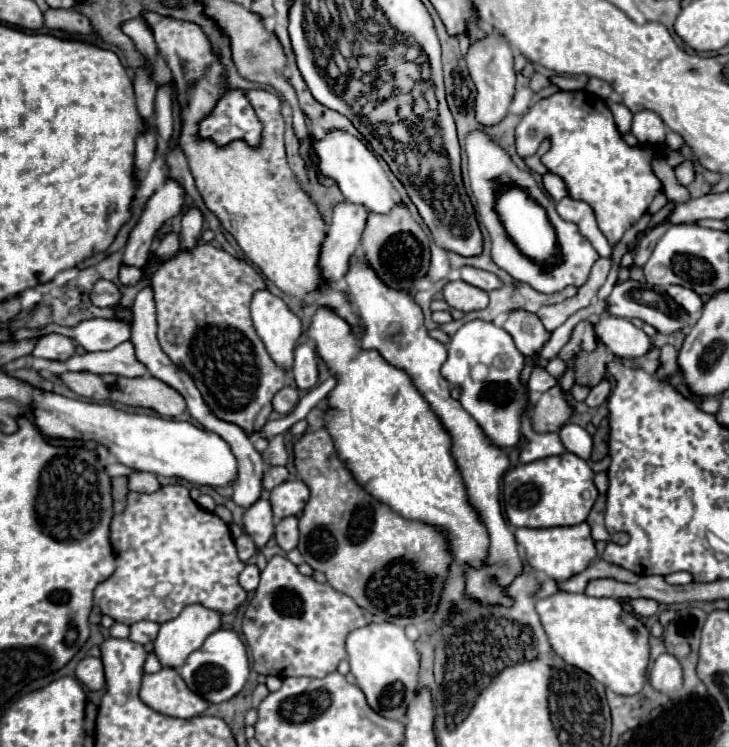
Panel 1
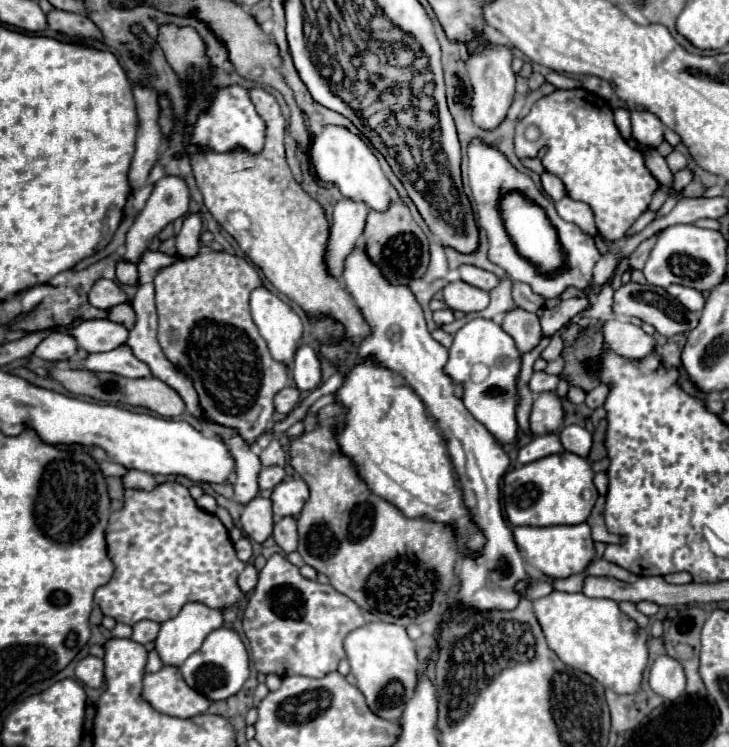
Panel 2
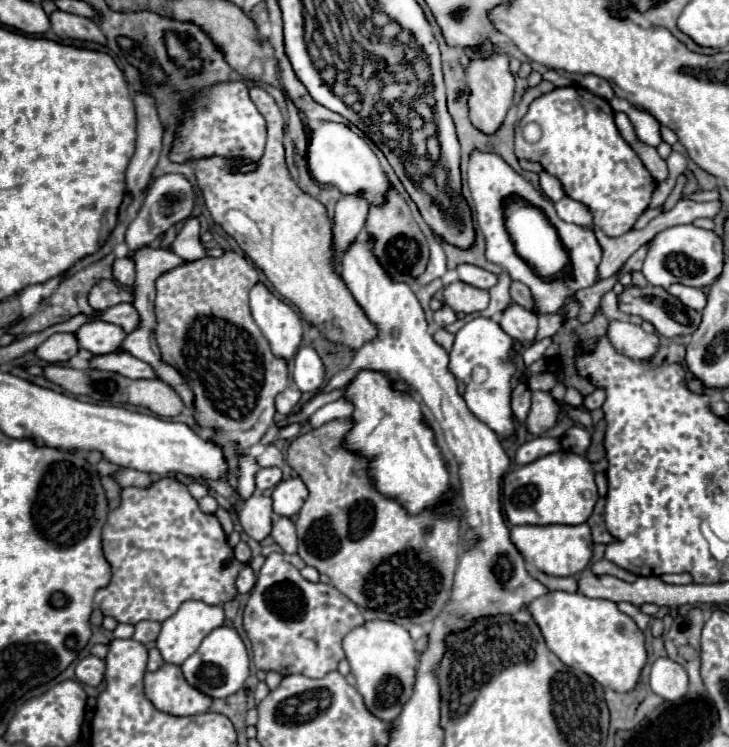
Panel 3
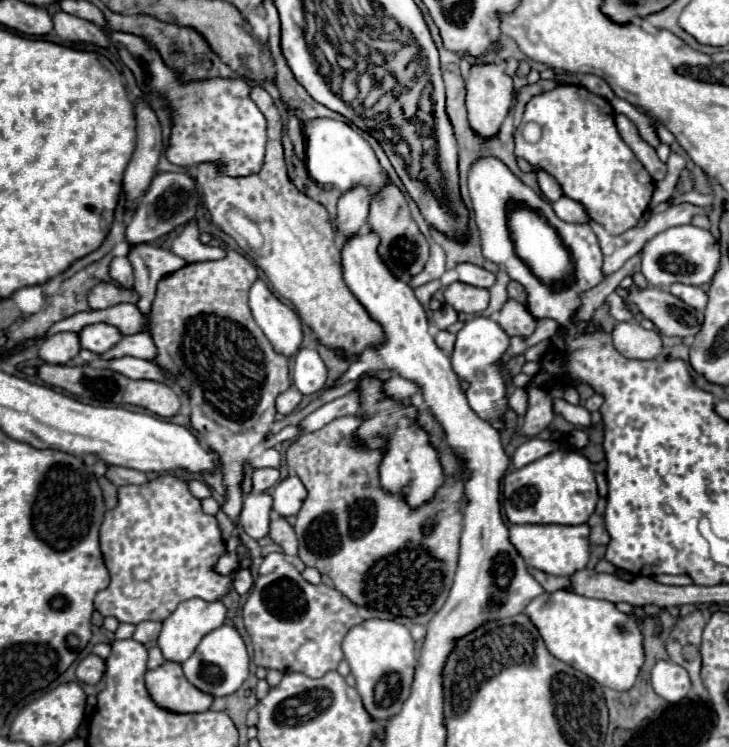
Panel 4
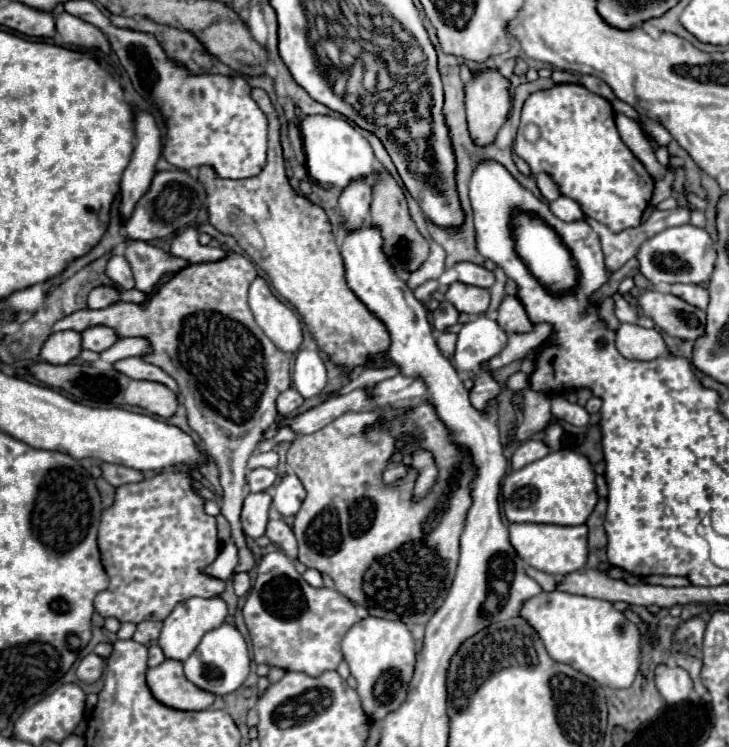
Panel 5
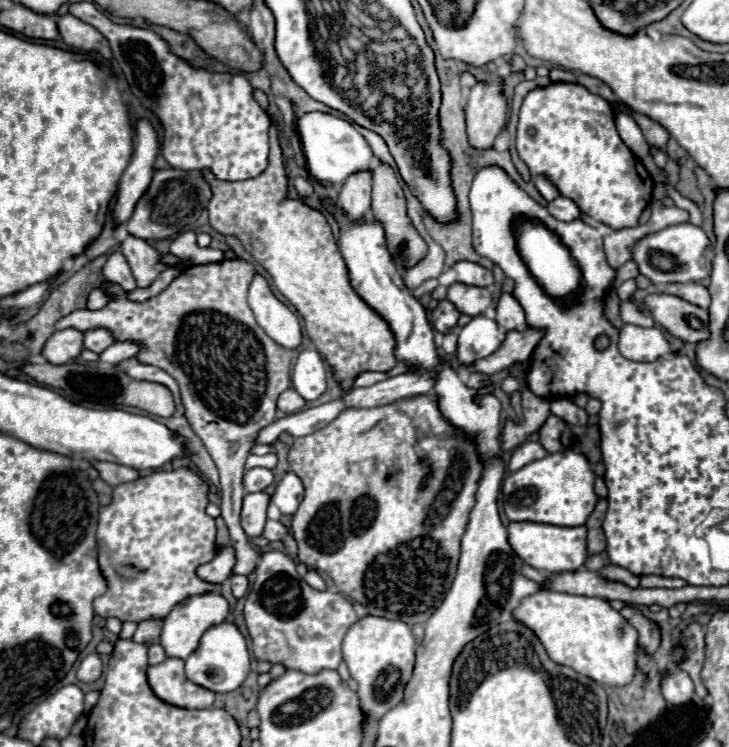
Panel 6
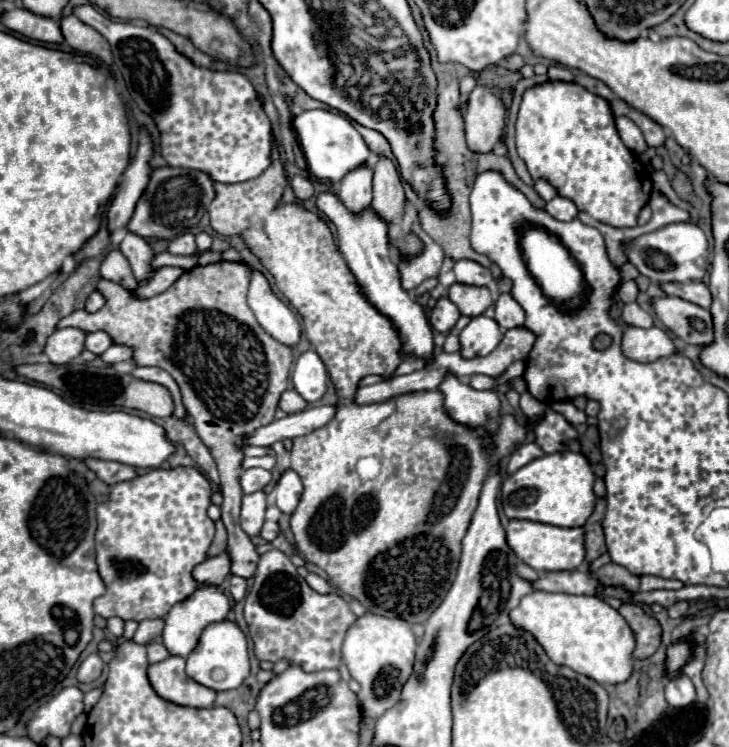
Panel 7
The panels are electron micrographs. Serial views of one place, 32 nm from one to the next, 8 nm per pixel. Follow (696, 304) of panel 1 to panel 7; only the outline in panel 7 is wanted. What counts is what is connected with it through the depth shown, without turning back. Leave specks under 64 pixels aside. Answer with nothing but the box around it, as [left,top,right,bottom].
[658,280,712,308]

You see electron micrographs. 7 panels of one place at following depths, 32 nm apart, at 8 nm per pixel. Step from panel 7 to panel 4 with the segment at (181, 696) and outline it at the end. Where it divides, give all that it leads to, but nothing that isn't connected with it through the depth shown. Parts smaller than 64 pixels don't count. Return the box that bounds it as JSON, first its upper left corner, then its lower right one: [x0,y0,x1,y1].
[146,662,212,712]

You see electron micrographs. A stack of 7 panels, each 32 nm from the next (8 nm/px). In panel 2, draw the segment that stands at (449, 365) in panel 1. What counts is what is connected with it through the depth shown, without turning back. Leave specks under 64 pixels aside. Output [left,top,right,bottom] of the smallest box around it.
[446,318,520,442]

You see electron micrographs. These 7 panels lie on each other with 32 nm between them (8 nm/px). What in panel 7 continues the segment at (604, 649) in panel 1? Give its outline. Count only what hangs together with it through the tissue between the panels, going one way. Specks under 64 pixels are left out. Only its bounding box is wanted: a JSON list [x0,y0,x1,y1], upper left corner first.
[510,592,636,684]

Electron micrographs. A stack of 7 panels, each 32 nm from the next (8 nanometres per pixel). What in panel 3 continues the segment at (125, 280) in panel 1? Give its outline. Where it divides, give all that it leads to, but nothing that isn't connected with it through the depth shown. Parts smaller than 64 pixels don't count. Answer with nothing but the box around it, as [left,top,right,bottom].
[112,258,134,286]

